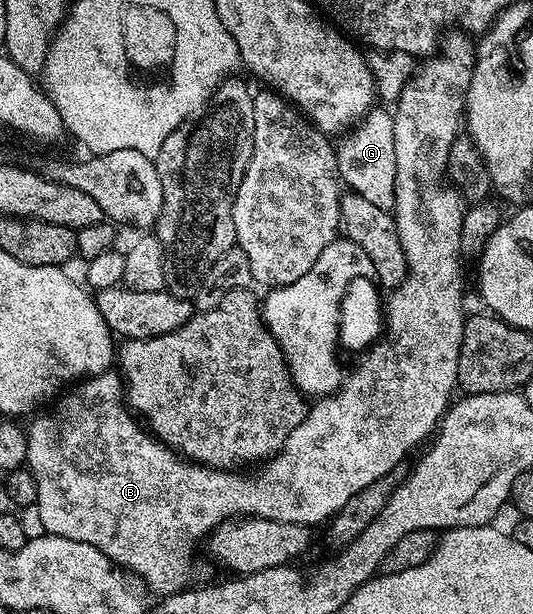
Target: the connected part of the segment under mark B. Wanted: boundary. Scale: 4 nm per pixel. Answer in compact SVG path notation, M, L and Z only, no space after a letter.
M446 34L440 40L439 50L428 56L418 66L413 76L407 81L407 85L403 85L403 93L399 93L399 97L395 100L397 111L394 110L392 112L393 128L395 129L395 201L393 202L392 214L397 221L399 241L403 245L403 253L407 257L409 274L405 276L405 280L399 286L392 288L390 295L393 296L389 299L389 305L387 301L387 306L383 311L383 334L360 356L360 359L362 358L361 364L353 372L350 373L349 371L344 376L344 382L336 391L318 398L314 402L317 404L314 407L312 404L306 410L305 420L295 429L291 429L291 437L287 437L283 449L260 468L262 471L258 475L241 475L245 473L237 469L204 467L203 464L194 463L178 455L170 447L166 447L156 435L150 433L138 422L134 412L127 406L123 380L116 370L103 371L99 375L86 378L84 381L70 386L52 406L45 409L50 409L50 411L42 410L36 416L38 419L27 427L27 467L28 470L32 471L37 482L37 502L35 506L39 509L39 517L43 517L43 525L48 534L58 535L59 537L71 537L71 541L83 541L87 545L95 545L95 549L102 551L110 561L140 579L150 592L158 591L158 596L161 597L173 595L177 591L186 590L191 583L189 574L193 571L193 563L189 560L185 547L191 546L196 539L204 540L209 532L214 531L220 523L226 523L229 519L238 517L252 517L255 519L270 519L280 523L314 525L313 523L322 522L321 524L324 524L333 518L333 514L336 511L343 509L343 505L347 505L347 501L351 501L351 497L355 497L355 493L359 493L359 489L367 489L367 485L371 485L371 481L379 481L379 477L389 475L391 472L398 470L402 466L400 463L404 461L405 454L412 447L418 446L417 448L420 448L436 432L445 412L451 406L449 394L455 391L457 387L457 366L459 365L461 338L463 337L466 321L466 316L464 314L461 315L461 264L463 264L463 258L460 253L460 229L463 228L467 203L452 182L447 181L447 172L451 167L449 154L453 146L458 142L457 130L460 132L463 127L465 90L471 85L473 64L475 62L474 42L469 41L470 36L468 34L460 34Z

